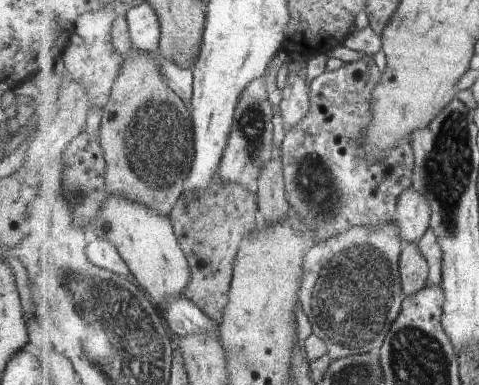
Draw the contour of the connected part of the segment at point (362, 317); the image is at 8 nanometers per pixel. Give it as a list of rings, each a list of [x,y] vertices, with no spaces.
[[[397,218],[393,221],[383,221],[376,227],[356,226],[338,235],[333,235],[327,240],[321,240],[319,244],[315,245],[305,257],[304,262],[304,285],[300,290],[300,304],[304,315],[310,324],[312,331],[319,336],[327,344],[327,355],[333,360],[342,359],[349,355],[362,355],[373,354],[373,350],[381,350],[384,345],[385,339],[388,337],[391,327],[394,325],[395,319],[400,316],[403,309],[404,300],[404,286],[402,276],[400,273],[400,256],[403,249],[403,238],[400,226],[396,222]]]

